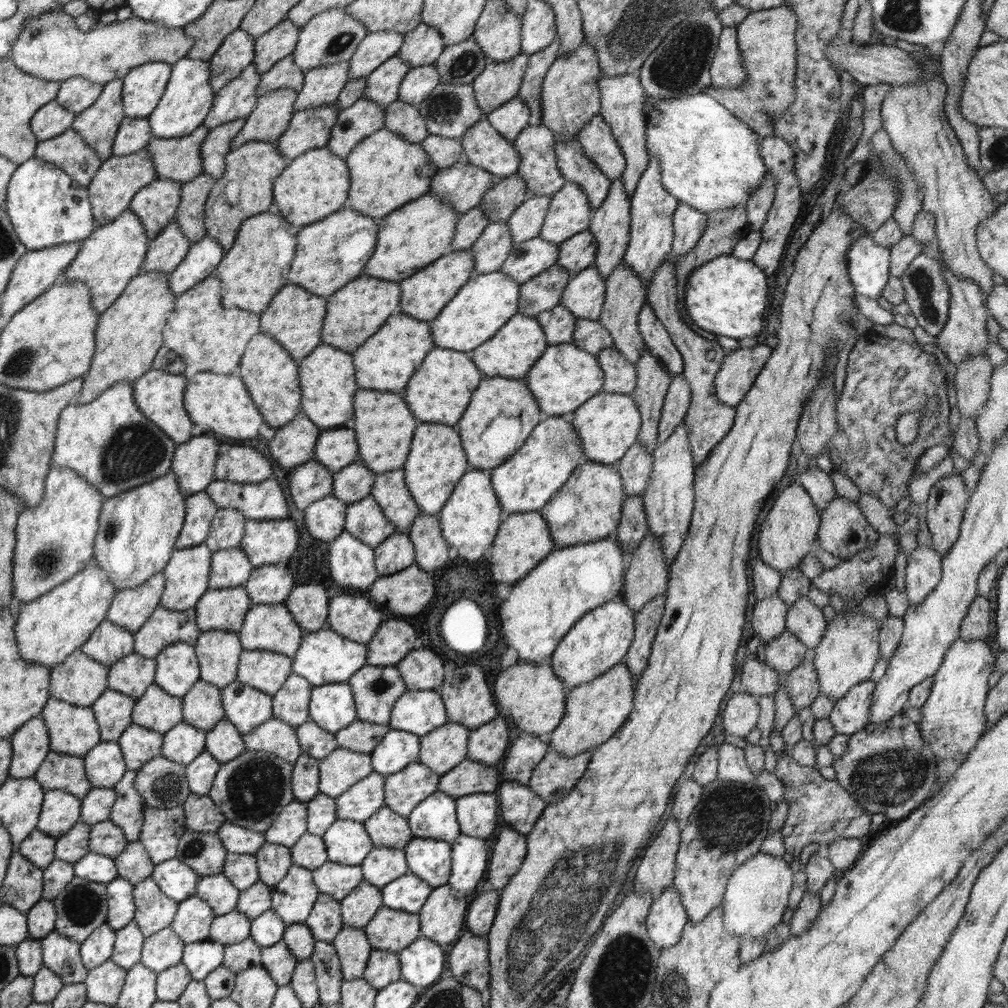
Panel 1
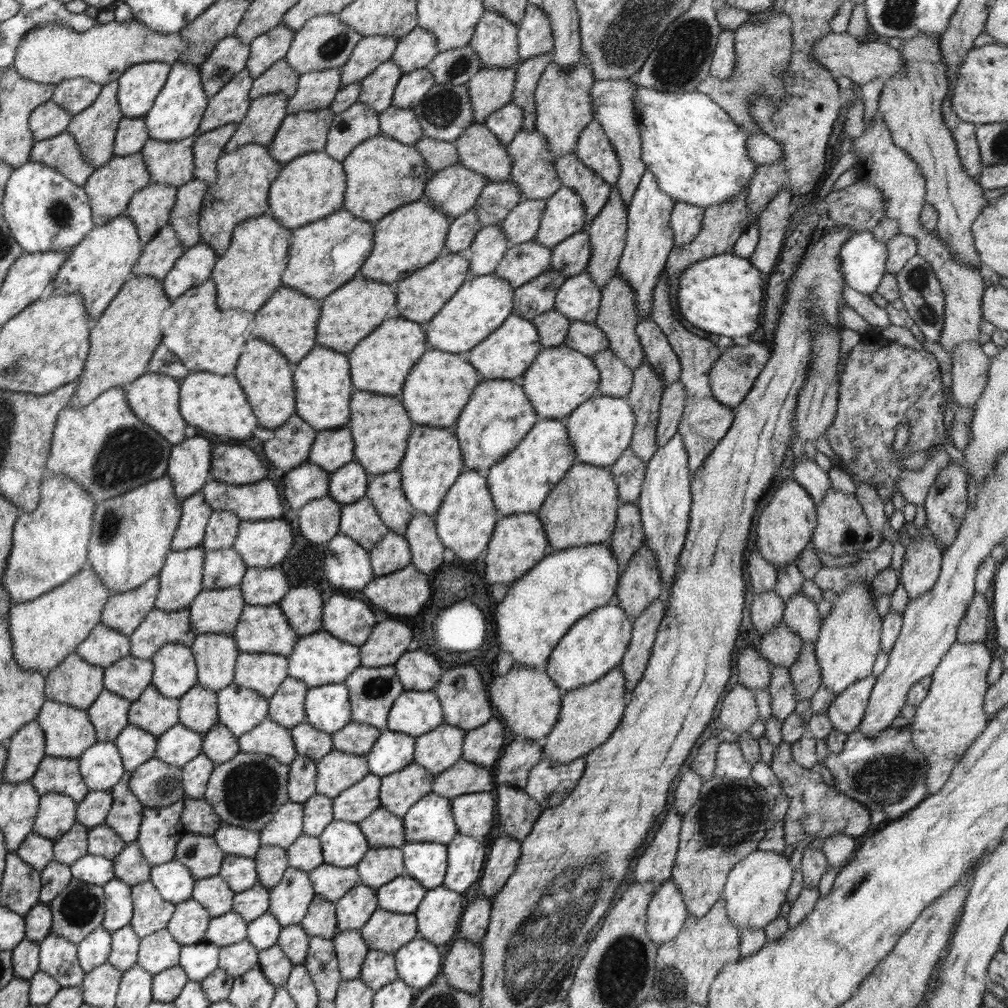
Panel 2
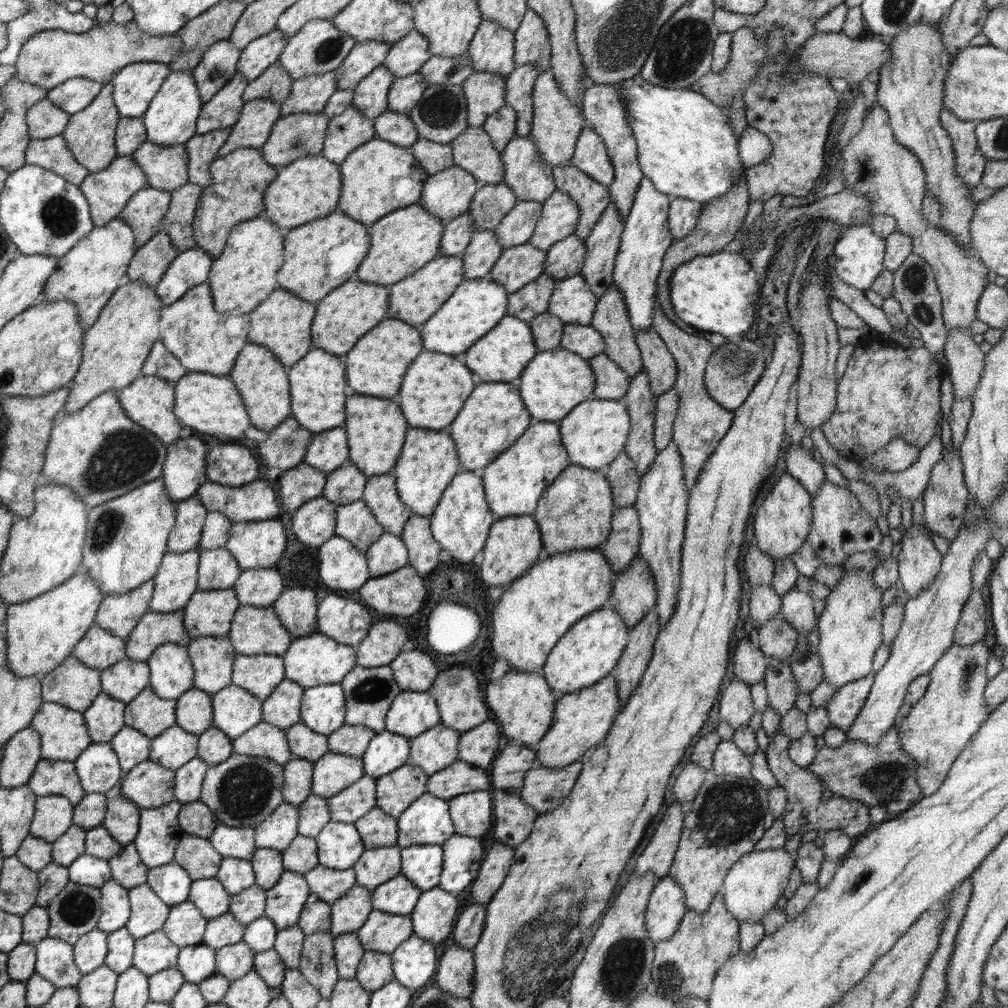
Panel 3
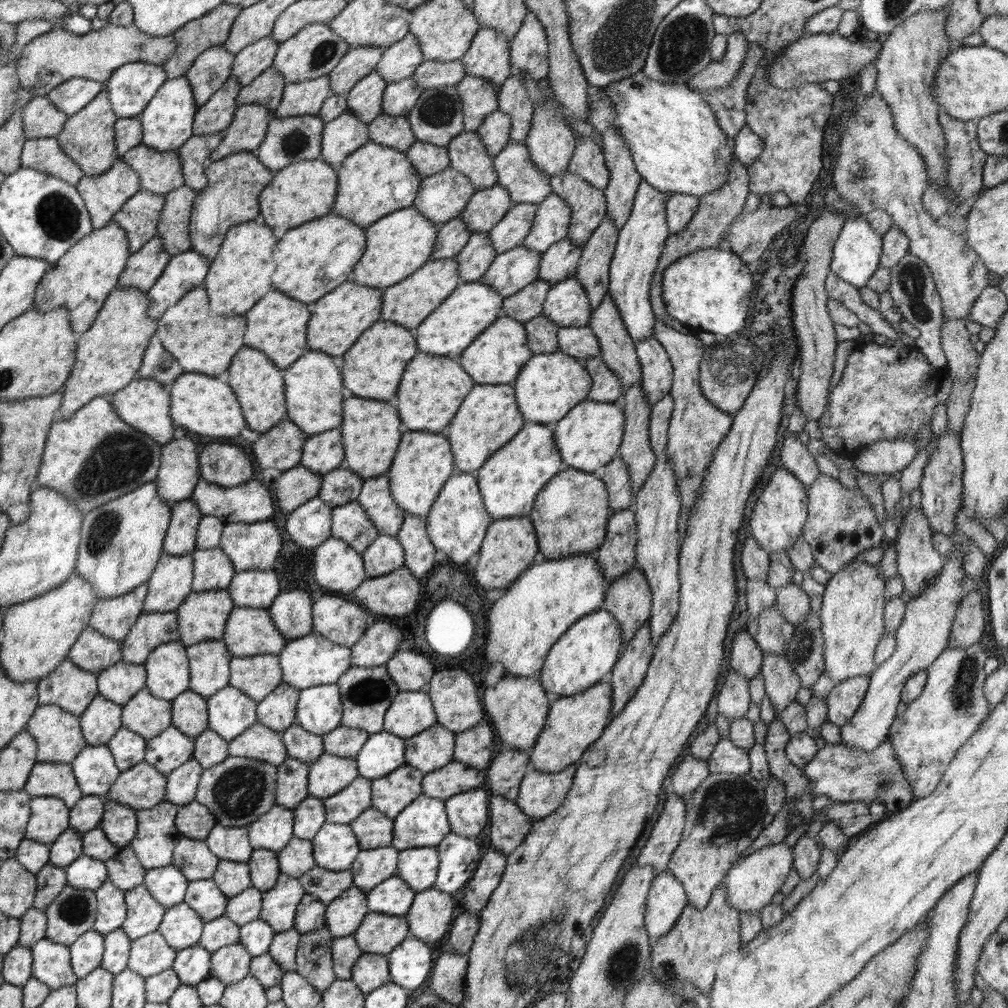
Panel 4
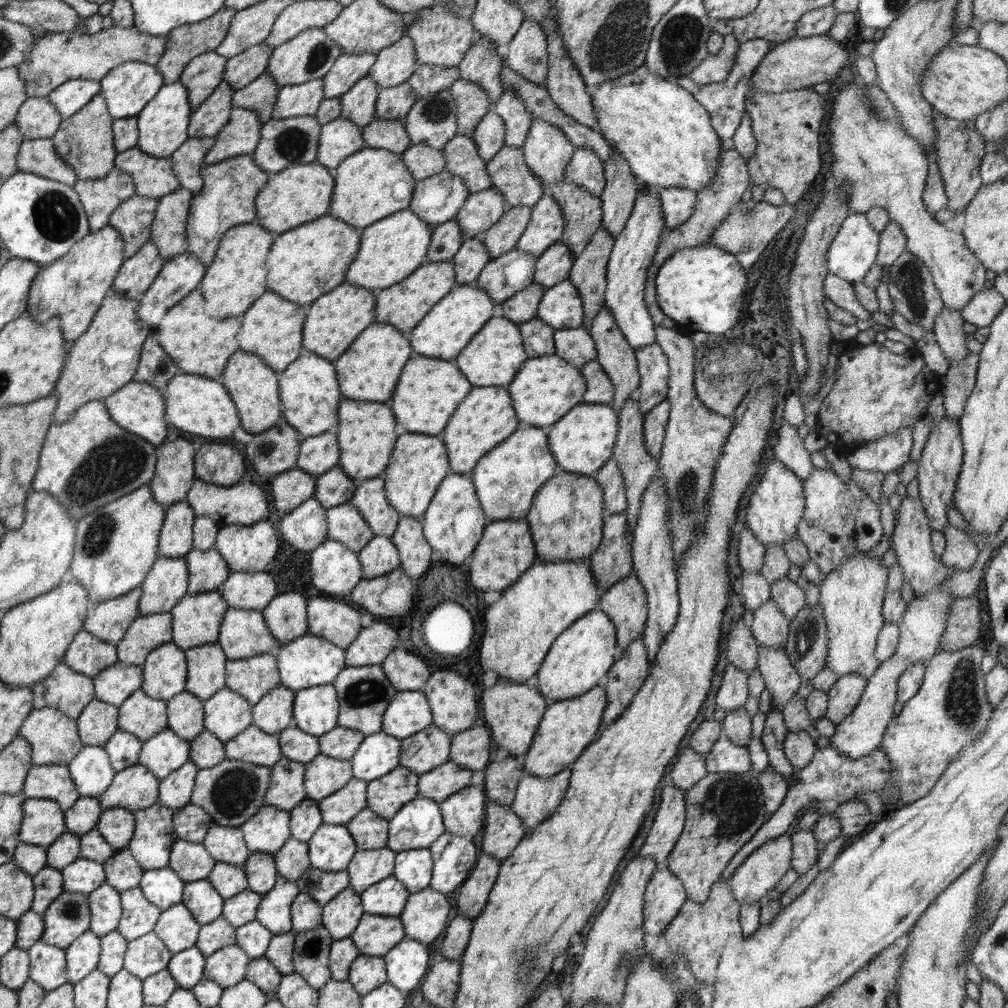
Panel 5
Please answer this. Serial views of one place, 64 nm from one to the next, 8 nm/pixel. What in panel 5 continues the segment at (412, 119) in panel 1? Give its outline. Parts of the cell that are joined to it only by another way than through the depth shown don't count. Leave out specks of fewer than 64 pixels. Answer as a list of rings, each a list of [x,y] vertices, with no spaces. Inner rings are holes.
[[[375,118],[362,129],[362,137],[366,146],[389,150],[394,154],[401,154],[412,145],[402,120]]]

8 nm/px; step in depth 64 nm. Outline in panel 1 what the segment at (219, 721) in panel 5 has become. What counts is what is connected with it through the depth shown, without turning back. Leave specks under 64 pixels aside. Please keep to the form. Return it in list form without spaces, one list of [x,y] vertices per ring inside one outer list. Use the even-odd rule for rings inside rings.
[[[237,680],[222,689],[222,706],[225,719],[242,735],[273,718],[272,697]]]

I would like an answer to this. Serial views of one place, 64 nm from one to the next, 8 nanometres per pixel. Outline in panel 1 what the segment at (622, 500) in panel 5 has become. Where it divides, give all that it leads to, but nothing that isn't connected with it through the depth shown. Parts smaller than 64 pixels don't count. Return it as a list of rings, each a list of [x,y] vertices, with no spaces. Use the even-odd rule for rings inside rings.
[[[641,442],[634,443],[615,465],[625,496],[641,496],[652,474],[653,452],[649,452]]]

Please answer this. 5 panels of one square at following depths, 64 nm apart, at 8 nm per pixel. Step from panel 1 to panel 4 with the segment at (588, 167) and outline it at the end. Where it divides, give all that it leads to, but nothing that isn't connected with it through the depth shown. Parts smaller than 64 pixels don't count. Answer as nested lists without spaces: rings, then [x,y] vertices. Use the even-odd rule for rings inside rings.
[[[569,170],[552,176],[551,187],[552,193],[564,199],[572,208],[571,223],[565,238],[583,248],[607,216],[604,191]]]

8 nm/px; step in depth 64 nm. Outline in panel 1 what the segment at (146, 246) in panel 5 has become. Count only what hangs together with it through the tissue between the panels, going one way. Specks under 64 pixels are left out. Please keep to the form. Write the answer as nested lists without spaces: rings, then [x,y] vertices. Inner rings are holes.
[[[173,220],[148,243],[140,272],[171,273],[183,261],[191,244],[192,242],[182,234],[179,224]]]

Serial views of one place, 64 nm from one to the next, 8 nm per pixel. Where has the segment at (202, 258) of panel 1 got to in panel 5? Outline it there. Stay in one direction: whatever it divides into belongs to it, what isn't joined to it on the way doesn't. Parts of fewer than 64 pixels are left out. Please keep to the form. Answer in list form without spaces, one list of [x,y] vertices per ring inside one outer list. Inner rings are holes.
[[[189,252],[167,259],[154,282],[138,298],[137,315],[140,317],[140,320],[155,328],[171,306],[176,306],[187,294],[198,289],[206,269],[207,267]]]

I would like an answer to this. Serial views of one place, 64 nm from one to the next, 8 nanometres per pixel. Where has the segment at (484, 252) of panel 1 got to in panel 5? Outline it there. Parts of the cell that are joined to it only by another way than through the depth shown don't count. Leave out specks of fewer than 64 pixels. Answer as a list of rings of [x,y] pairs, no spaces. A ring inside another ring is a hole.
[[[481,235],[464,238],[451,260],[454,265],[456,286],[474,284],[490,259],[492,258],[489,257]]]

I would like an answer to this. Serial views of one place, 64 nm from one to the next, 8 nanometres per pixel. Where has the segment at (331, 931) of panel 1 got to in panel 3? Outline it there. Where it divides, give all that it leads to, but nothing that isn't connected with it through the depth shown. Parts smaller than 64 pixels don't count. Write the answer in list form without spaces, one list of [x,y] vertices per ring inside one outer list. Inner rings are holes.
[[[311,894],[300,913],[297,926],[305,935],[328,933],[331,929],[330,913],[332,907],[328,902]]]

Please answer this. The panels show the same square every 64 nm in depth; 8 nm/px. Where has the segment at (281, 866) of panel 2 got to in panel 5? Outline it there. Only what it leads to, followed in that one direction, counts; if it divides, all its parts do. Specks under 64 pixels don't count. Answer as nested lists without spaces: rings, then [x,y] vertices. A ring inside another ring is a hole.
[[[268,852],[250,853],[242,867],[246,873],[248,889],[260,895],[272,890],[278,876],[272,854]]]

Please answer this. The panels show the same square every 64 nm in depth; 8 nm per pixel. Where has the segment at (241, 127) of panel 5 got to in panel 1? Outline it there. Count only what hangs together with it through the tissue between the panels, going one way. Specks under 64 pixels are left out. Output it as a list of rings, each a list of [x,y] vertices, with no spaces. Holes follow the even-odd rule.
[[[279,89],[260,96],[258,106],[247,116],[246,124],[232,140],[231,150],[248,142],[276,144],[290,126],[298,94],[300,92],[294,89]]]

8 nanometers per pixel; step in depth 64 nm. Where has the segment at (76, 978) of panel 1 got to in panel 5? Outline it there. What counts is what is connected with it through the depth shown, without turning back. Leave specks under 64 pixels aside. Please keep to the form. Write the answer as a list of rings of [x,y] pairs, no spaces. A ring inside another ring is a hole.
[[[40,940],[27,953],[30,961],[29,978],[43,986],[44,990],[51,991],[68,983],[64,948]]]

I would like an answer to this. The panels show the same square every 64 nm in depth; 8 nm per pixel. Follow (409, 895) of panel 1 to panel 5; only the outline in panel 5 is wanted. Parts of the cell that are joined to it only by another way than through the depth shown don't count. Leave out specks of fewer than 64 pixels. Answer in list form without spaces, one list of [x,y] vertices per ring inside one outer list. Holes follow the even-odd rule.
[[[393,874],[360,894],[365,913],[390,917],[402,914],[408,897],[406,887]]]

